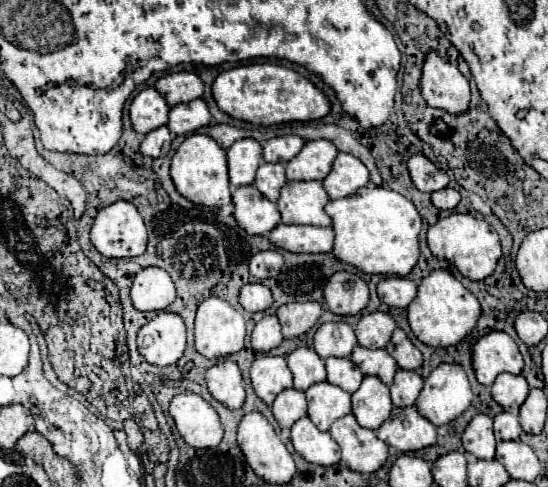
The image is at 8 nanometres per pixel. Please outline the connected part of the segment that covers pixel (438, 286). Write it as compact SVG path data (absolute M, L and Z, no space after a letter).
M433 270L421 280L417 298L407 308L407 320L413 334L427 346L455 346L475 326L481 316L479 298L469 292L449 270Z

